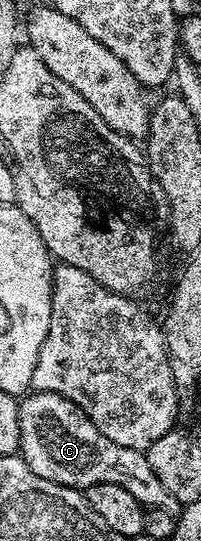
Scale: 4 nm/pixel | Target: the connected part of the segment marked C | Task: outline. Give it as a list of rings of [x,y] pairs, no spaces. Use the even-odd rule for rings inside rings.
[[[36,392],[21,397],[22,405],[16,408],[16,428],[18,424],[18,444],[20,455],[35,476],[48,482],[56,482],[65,488],[85,490],[97,484],[124,486],[132,498],[142,492],[139,501],[144,508],[160,508],[179,515],[182,505],[160,482],[145,451],[134,456],[136,449],[117,445],[106,438],[86,415],[84,409],[73,404],[68,398],[55,392]]]

